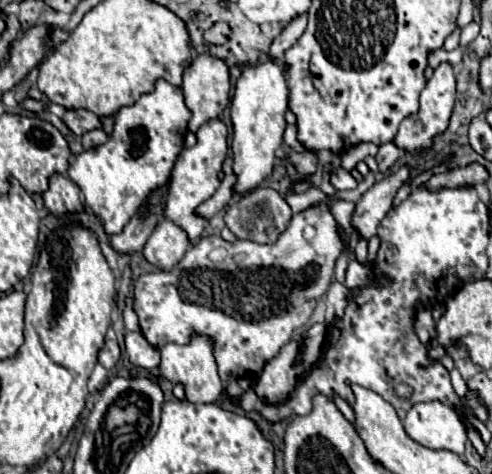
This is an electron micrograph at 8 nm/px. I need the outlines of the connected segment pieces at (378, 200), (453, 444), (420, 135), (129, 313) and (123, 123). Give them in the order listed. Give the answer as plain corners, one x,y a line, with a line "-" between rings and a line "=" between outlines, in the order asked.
404,166
398,172
390,174
388,178
376,182
368,192
362,194
362,198
356,202
356,208
352,212
352,228
360,234
360,238
372,238
376,234
378,224
388,214
394,194
398,188
408,180
410,168
=
422,402
414,404
404,420
406,434
426,446
426,448
444,448
458,456
464,454
466,444
466,428
460,416
442,402
=
442,62
434,70
434,76
428,80
426,88
420,92
418,114
412,114
406,120
402,120
402,124
398,128
398,134
394,138
394,144
398,144
398,148
402,148
410,154
418,154
422,150
428,150
432,146
434,136
442,134
448,128
450,114
452,114
452,108
454,108
454,100
456,100
456,78
452,74
452,66
448,62
=
131,299
126,300
126,308
123,311
124,325
127,331
140,331
138,317
134,312
=
158,80
154,92
142,94
140,100
116,114
114,132
106,144
86,150
72,160
68,176
82,190
84,204
100,218
108,236
122,232
150,194
170,182
174,162
184,148
188,120
190,110
184,104
182,90

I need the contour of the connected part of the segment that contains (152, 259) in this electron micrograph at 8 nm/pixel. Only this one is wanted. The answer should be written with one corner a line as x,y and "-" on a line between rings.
162,218
144,246
144,258
162,272
170,272
182,260
190,242
182,228

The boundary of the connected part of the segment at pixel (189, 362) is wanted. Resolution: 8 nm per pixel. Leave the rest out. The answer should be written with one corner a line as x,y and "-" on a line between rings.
194,336
190,344
178,346
178,344
166,344
160,350
160,372
166,380
172,384
182,384
184,394
188,402
200,402
200,404
210,404
220,400
222,392
222,382
216,372
216,360
212,354
212,342
206,336

